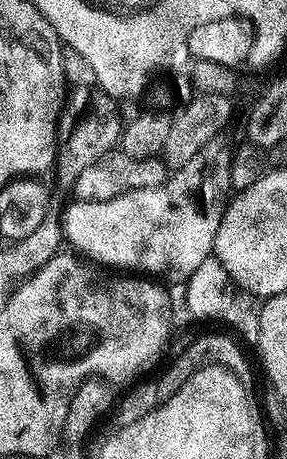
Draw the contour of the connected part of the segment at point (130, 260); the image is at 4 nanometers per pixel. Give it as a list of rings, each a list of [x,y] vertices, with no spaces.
[[[223,141],[207,142],[187,166],[176,169],[159,186],[131,190],[110,200],[70,203],[63,219],[64,239],[74,248],[70,249],[86,261],[110,264],[105,266],[113,270],[136,270],[153,278],[166,276],[169,282],[188,280],[203,258],[213,255],[215,234],[231,196],[234,149]]]

